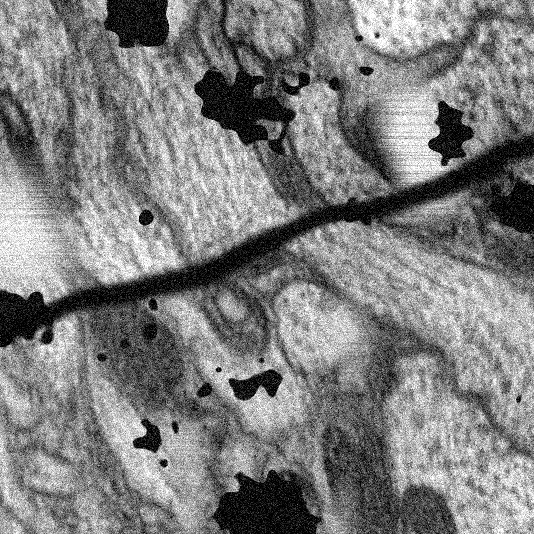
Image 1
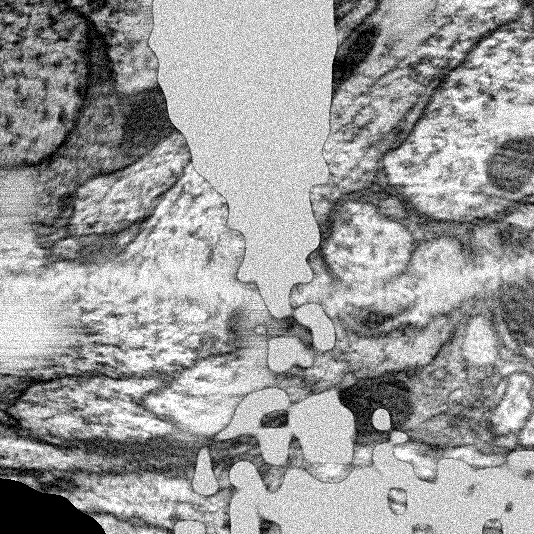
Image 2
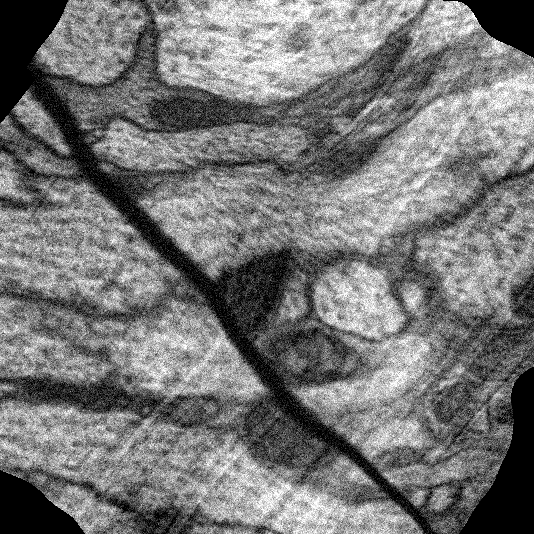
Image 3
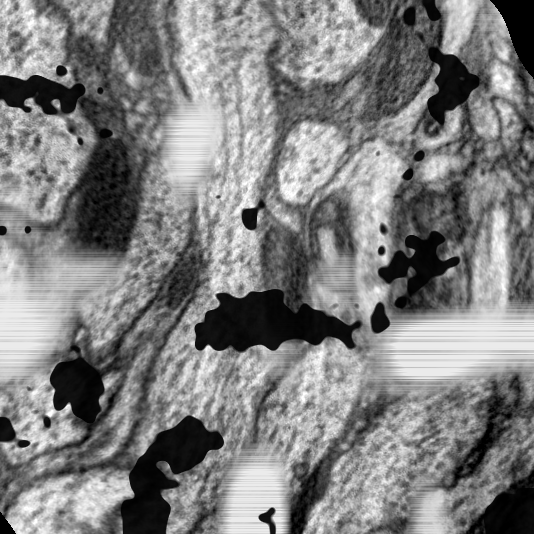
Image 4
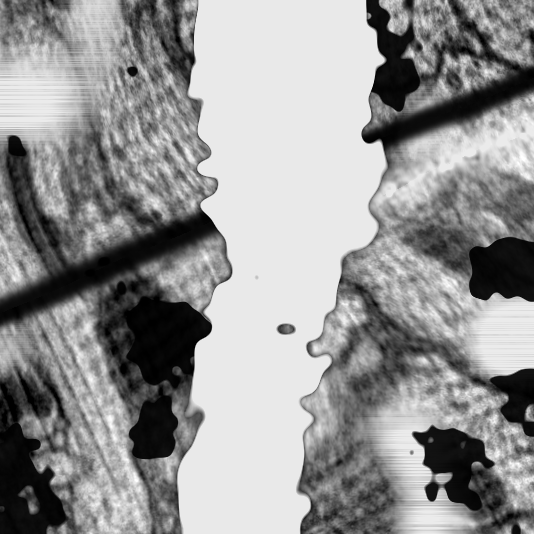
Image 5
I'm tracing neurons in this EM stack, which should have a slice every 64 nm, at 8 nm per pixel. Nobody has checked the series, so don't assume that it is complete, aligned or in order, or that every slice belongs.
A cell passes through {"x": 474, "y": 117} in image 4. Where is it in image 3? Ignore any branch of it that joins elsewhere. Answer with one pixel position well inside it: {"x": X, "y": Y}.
{"x": 442, "y": 451}

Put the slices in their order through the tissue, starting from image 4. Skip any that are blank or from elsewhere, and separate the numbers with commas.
4, 1, 3, 5, 2

